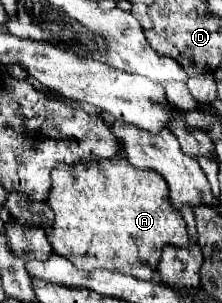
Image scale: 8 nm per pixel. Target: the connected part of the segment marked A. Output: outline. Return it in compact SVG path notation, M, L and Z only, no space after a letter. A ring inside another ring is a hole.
M92 157L88 162L74 165L60 163L52 173L52 189L48 205L54 211L54 225L48 231L48 241L52 245L82 247L84 245L84 269L112 269L132 275L136 279L152 279L164 245L188 247L188 231L182 215L172 211L168 199L168 185L154 171L140 171L132 167L126 159Z

